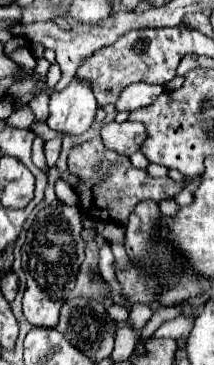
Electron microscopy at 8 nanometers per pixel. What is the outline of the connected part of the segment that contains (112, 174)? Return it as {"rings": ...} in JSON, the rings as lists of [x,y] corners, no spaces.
{"rings":[[[100,136],[86,140],[78,146],[72,146],[68,154],[68,172],[78,178],[78,184],[74,186],[74,192],[78,196],[78,206],[84,216],[90,216],[98,222],[108,222],[108,224],[120,224],[126,226],[126,218],[130,216],[130,210],[142,200],[148,200],[152,196],[152,186],[156,182],[156,202],[174,198],[180,190],[182,184],[174,182],[172,178],[152,178],[146,170],[134,168],[130,158],[106,150],[104,142]]]}

